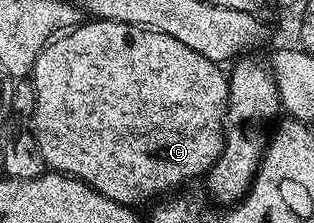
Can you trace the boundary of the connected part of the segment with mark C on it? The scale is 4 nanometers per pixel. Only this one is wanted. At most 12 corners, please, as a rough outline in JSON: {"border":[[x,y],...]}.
{"border":[[80,22],[29,78],[44,164],[139,205],[221,157],[228,76]]}

